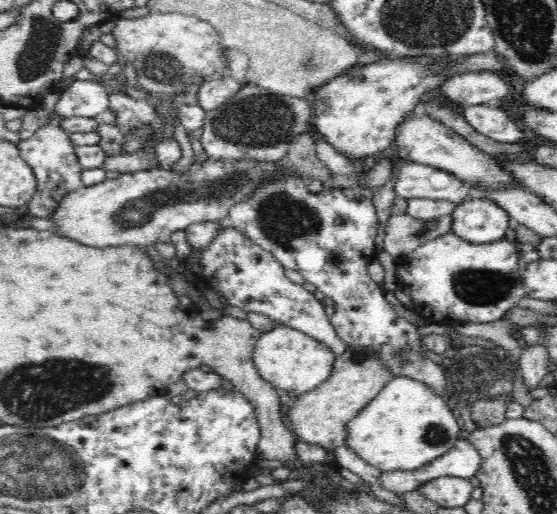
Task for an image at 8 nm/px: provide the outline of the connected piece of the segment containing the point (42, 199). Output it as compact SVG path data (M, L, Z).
M46 124L39 128L32 138L19 141L17 147L21 157L32 167L37 180L37 192L25 207L27 215L50 218L64 196L83 186L81 176L84 168L77 160L74 143L69 133L60 126Z

